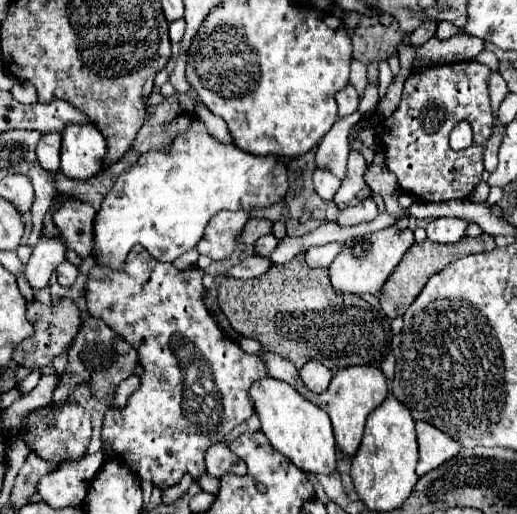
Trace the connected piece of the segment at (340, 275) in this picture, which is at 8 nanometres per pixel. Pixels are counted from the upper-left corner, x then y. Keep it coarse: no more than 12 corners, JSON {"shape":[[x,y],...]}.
{"shape":[[394,226],[346,240],[334,290],[380,296],[414,244]]}

